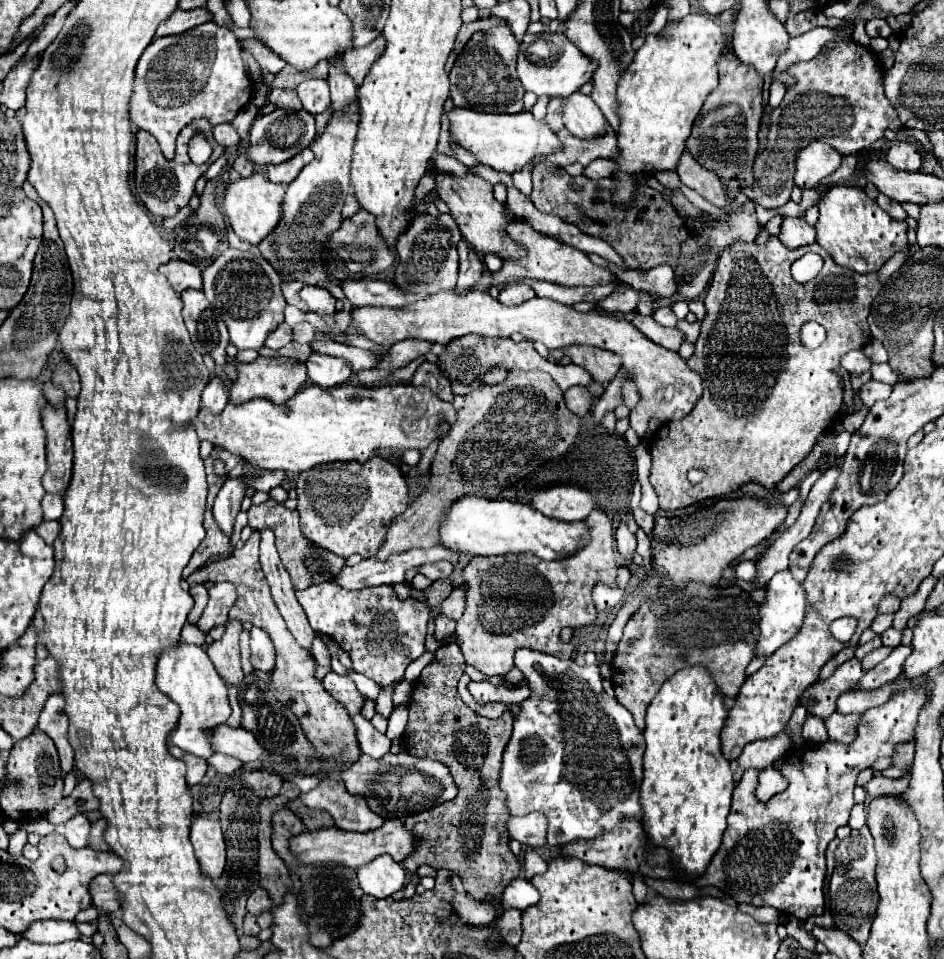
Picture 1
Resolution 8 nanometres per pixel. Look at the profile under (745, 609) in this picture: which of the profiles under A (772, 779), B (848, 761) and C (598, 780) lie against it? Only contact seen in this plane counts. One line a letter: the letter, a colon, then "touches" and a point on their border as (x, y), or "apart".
A: apart
B: apart
C: touches (629, 711)

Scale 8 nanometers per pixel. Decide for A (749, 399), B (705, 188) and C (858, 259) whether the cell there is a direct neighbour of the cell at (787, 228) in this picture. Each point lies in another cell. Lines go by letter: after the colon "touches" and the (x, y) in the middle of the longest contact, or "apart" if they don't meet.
A: touches (790, 246)
B: apart
C: touches (815, 234)

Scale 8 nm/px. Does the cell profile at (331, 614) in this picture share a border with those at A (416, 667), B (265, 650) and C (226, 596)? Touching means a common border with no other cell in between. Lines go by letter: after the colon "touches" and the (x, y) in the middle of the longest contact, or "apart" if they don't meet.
A: touches (410, 663)
B: apart
C: apart

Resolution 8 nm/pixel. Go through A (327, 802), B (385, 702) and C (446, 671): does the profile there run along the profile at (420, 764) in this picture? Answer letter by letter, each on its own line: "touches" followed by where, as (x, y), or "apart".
A: touches (359, 796)
B: apart
C: touches (450, 776)

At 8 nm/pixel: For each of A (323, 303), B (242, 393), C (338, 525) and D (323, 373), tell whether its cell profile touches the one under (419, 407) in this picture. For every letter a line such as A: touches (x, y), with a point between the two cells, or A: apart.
A: apart
B: touches (266, 399)
C: touches (344, 461)
D: touches (325, 388)

